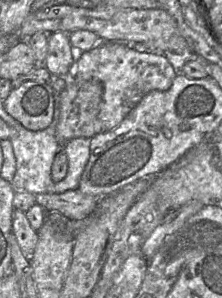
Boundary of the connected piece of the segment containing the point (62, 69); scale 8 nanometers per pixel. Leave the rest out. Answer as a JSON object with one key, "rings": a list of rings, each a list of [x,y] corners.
{"rings":[[[57,31],[49,34],[48,52],[43,65],[53,77],[68,77],[74,68],[77,54],[69,34]]]}

